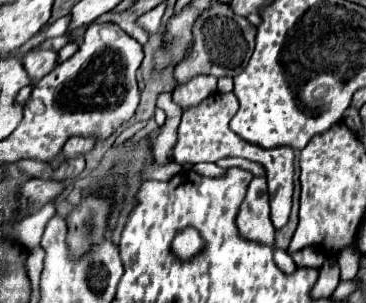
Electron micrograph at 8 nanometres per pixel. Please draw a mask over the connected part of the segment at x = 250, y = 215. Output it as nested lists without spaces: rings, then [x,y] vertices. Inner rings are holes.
[[[253,178],[237,214],[237,224],[241,236],[273,247],[275,228],[269,218],[269,192],[265,178]]]

